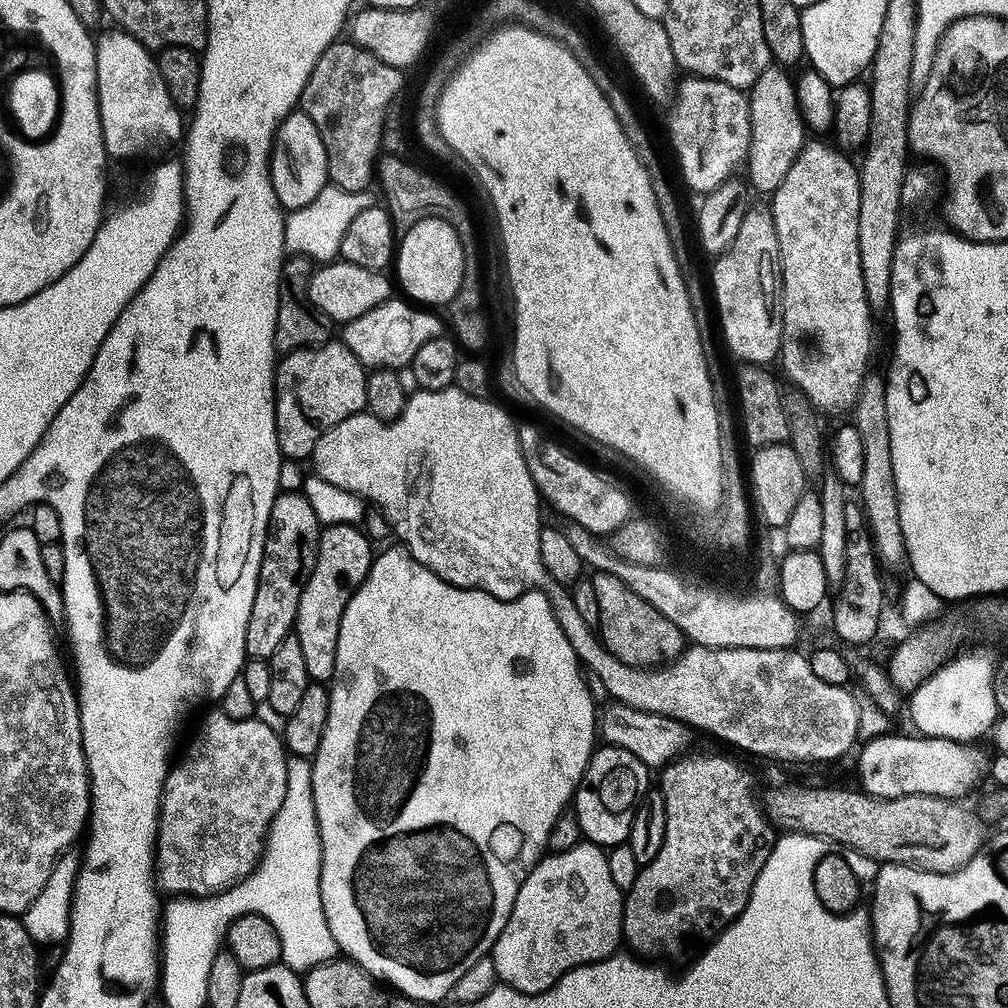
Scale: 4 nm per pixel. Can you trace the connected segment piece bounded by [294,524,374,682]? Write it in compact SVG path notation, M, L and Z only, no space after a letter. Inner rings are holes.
M330 524L321 531L318 562L314 562L312 573L303 584L294 629L294 635L302 645L309 681L331 681L338 654L338 630L342 626L342 614L370 570L374 559L372 546L373 541L363 527L355 524Z

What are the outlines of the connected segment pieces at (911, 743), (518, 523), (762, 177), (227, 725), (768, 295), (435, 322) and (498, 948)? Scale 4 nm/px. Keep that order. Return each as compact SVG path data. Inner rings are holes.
M889 732L861 745L862 750L858 756L859 785L868 795L893 800L910 794L930 794L962 800L973 790L981 776L983 778L988 758L976 748L977 745L911 735Z
M458 387L443 388L437 392L425 392L417 390L405 399L402 414L396 420L387 422L379 420L371 412L365 410L338 422L330 430L318 438L310 457L310 464L313 464L315 475L321 476L332 486L342 487L343 490L350 491L369 505L375 506L388 521L391 528L391 535L397 536L399 543L408 549L408 553L416 559L422 566L426 566L435 576L442 578L447 584L452 584L456 588L477 588L480 592L488 592L499 600L516 600L524 592L533 590L546 590L546 595L550 606L554 610L554 616L562 626L562 632L566 634L566 640L570 646L574 646L576 659L588 672L598 674L602 678L602 683L606 686L609 697L615 703L625 704L634 710L646 710L654 714L672 716L675 720L681 720L694 730L701 728L704 732L709 732L712 736L717 736L720 740L725 740L728 744L733 744L736 748L741 748L744 752L753 752L756 756L773 756L776 760L836 760L839 756L844 756L852 748L852 743L857 743L858 732L858 706L853 693L847 687L838 685L827 685L822 682L818 675L811 669L809 657L803 652L796 652L792 648L775 648L774 650L758 650L757 648L702 648L699 646L687 647L680 653L678 659L671 661L663 666L655 668L631 668L626 662L614 658L614 654L606 651L600 643L597 633L590 626L586 626L582 614L578 614L578 609L574 606L574 598L571 591L565 585L554 582L540 561L540 504L542 497L530 470L526 466L526 458L522 454L520 445L520 434L517 425L512 425L512 420L508 417L508 412L504 408L499 408L496 404L491 404L491 399L474 398L466 394Z
M770 66L754 82L748 96L750 110L750 150L746 161L746 180L753 188L764 194L771 194L782 186L782 178L794 166L794 158L806 143L806 127L800 115L799 100L793 77L788 77L783 67Z
M213 710L201 722L184 757L169 767L164 793L160 796L154 879L161 893L169 897L214 896L218 892L227 892L255 870L264 854L268 828L282 806L282 798L286 798L289 759L281 733L263 724L260 718L235 720L222 711Z
M749 207L745 216L742 218L742 224L738 229L737 237L734 242L720 255L715 257L716 265L712 268L712 292L716 295L716 312L720 315L720 328L724 331L724 340L728 343L728 348L737 356L738 361L745 365L771 365L771 360L775 361L780 354L780 343L782 342L782 326L784 325L784 306L780 298L780 255L778 254L778 234L774 230L774 218L767 207L754 208Z
M390 298L385 304L374 306L374 310L366 310L362 318L354 318L349 324L343 325L342 343L364 363L365 369L397 370L404 365L411 365L414 354L418 354L418 349L425 342L430 342L430 338L441 335L440 320L432 313L435 311L417 306L407 299L396 299Z
M581 842L578 846L574 846L565 852L554 852L545 855L543 859L537 863L536 867L529 872L518 890L518 898L514 898L514 906L510 910L510 918L506 922L506 926L502 926L502 934L498 934L498 938L494 942L490 955L494 962L497 981L499 981L501 985L513 988L519 992L524 992L528 996L533 996L534 994L545 992L553 988L571 968L577 968L583 964L593 964L599 960L605 960L608 956L616 955L618 949L621 947L623 934L624 893L621 892L618 886L614 886L614 877L610 875L608 852L605 851L601 845L591 842Z

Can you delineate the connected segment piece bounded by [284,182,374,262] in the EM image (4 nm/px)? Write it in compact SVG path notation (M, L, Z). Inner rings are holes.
M331 182L306 206L293 208L284 217L284 246L293 257L307 258L312 262L332 262L340 256L340 243L354 218L362 210L373 207L371 191L348 193ZM316 260L316 261L315 261Z

